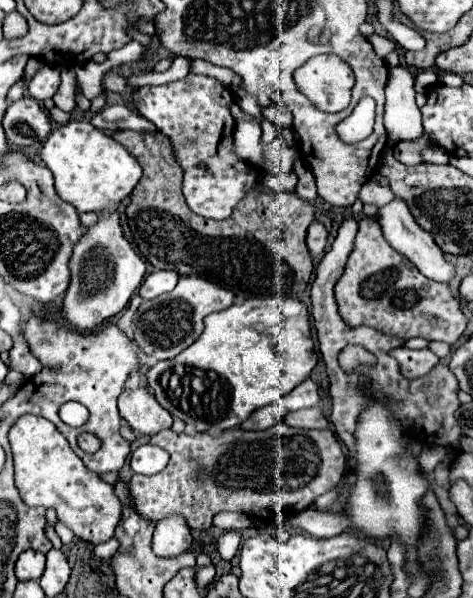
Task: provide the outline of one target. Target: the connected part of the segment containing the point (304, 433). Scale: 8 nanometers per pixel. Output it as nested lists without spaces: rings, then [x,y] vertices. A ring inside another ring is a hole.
[[[278,422],[276,426],[260,432],[246,432],[242,428],[232,428],[222,432],[220,436],[210,434],[176,434],[172,430],[162,430],[150,438],[150,444],[156,444],[170,454],[168,466],[154,474],[145,476],[134,474],[130,480],[130,494],[134,498],[136,510],[158,522],[170,512],[184,514],[192,530],[208,530],[212,526],[212,518],[218,512],[244,512],[248,516],[258,516],[262,510],[278,510],[288,516],[294,516],[314,504],[318,496],[332,490],[346,472],[346,456],[342,446],[332,430],[296,430]]]

